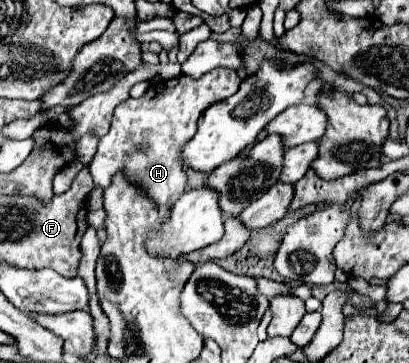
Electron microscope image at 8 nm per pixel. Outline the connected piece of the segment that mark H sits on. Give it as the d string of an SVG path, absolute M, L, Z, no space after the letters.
M217 67L217 69L205 73L201 79L189 79L189 77L181 75L177 79L153 83L149 87L149 91L145 91L143 97L127 99L125 103L117 105L117 109L113 113L111 129L105 137L99 139L97 153L95 153L93 161L89 163L89 173L93 177L93 185L99 189L105 189L105 187L109 187L113 175L123 173L125 179L129 179L129 183L133 183L135 187L145 191L145 195L153 203L171 207L177 201L177 197L187 191L187 165L181 161L181 151L183 151L183 145L187 141L191 141L191 137L195 135L197 119L213 103L231 97L239 89L239 83L241 83L241 79L233 69Z

